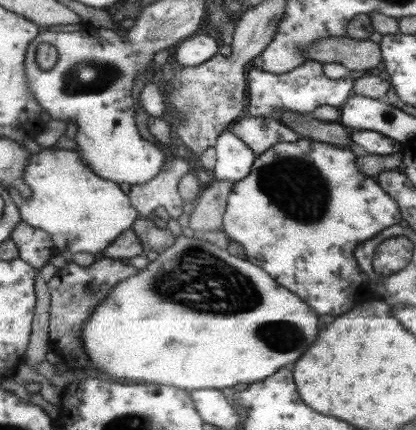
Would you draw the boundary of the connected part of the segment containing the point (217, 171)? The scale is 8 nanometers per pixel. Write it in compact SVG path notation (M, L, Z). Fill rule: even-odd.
M232 129L224 131L214 147L217 163L211 175L219 181L236 183L251 174L255 160L258 158L244 140L238 139Z

